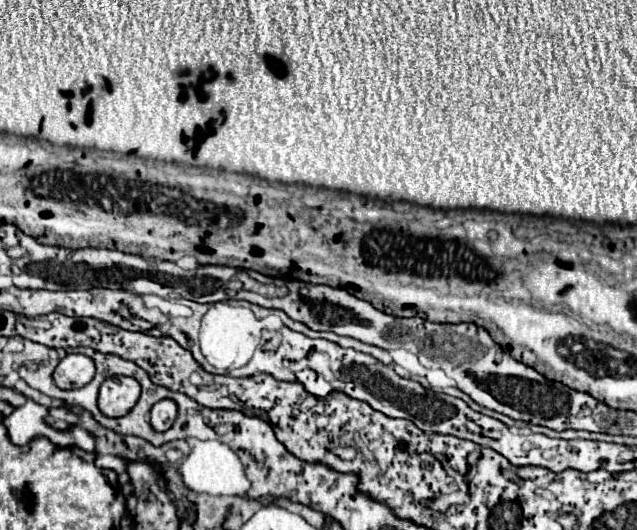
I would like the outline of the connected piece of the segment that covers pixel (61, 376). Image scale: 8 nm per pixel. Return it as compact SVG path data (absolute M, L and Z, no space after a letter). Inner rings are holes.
M71 353L59 361L53 379L61 389L77 389L87 385L95 375L95 363L91 357Z

